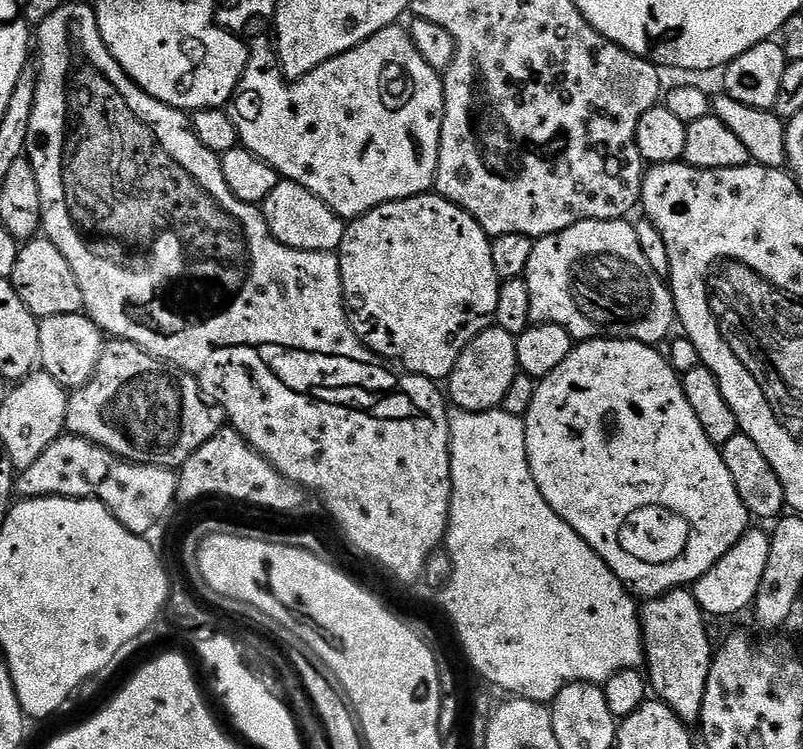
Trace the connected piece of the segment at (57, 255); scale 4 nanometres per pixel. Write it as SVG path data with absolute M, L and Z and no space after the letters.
M33 238L21 247L18 262L14 262L14 274L10 279L18 298L22 298L24 305L37 318L74 314L84 307L82 286L78 286L78 278L74 278L70 262L66 262L62 250L58 250L58 246L54 246L54 242L46 238Z

